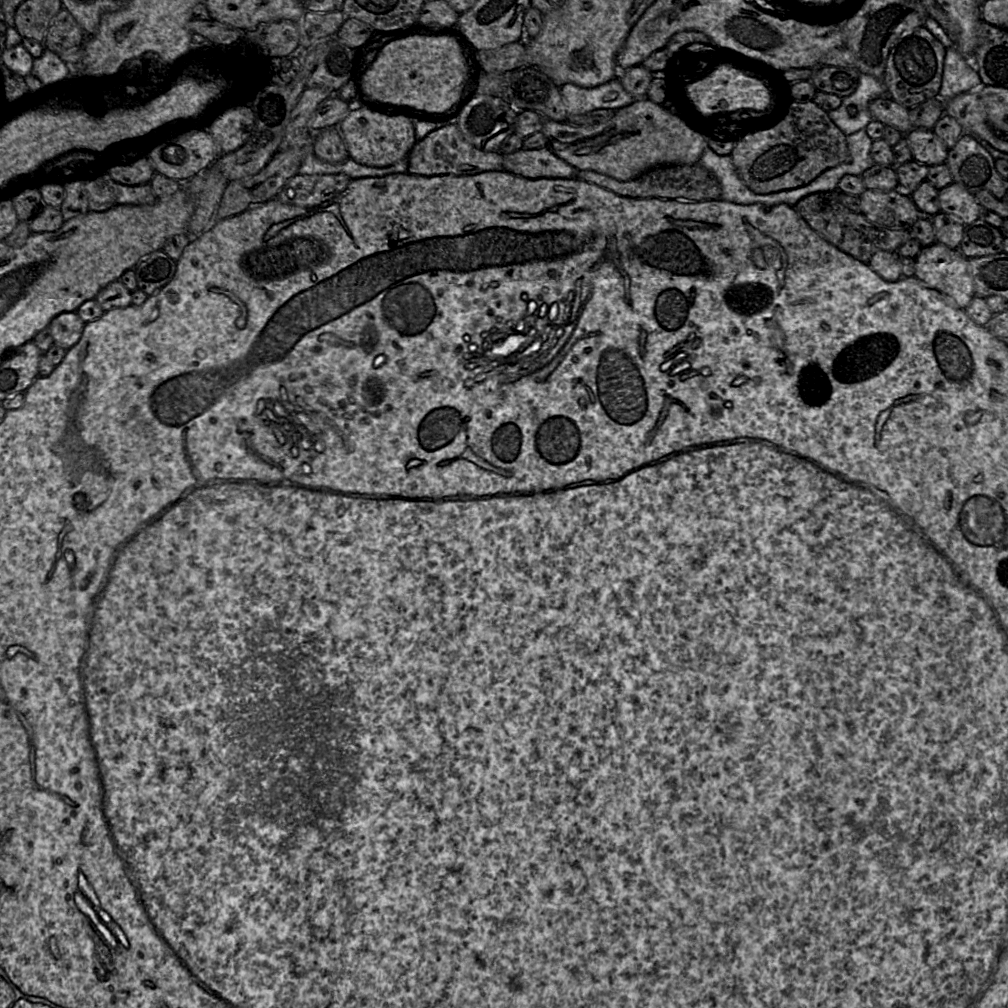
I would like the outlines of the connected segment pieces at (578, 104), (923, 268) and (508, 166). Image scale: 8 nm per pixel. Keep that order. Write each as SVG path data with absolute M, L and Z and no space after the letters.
M617 77L594 88L564 84L560 93L568 115L583 115L597 109L617 110L635 101Z
M934 242L915 258L915 277L966 308L976 297L968 258L959 249Z
M548 148L520 149L502 155L502 170L528 178L575 178L577 170Z

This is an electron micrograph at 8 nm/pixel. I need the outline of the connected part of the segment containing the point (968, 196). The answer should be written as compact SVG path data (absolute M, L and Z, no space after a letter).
M952 182L939 190L940 212L950 214L968 226L981 217L982 207L975 194Z

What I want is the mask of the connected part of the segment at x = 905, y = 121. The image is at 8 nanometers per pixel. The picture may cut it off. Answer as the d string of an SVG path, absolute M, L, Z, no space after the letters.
M887 94L872 100L868 108L873 120L893 126L904 135L913 129L909 109L894 101Z

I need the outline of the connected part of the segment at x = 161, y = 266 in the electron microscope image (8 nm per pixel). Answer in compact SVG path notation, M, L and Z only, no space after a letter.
M163 250L150 253L134 267L137 286L148 296L155 294L174 276L176 261Z

